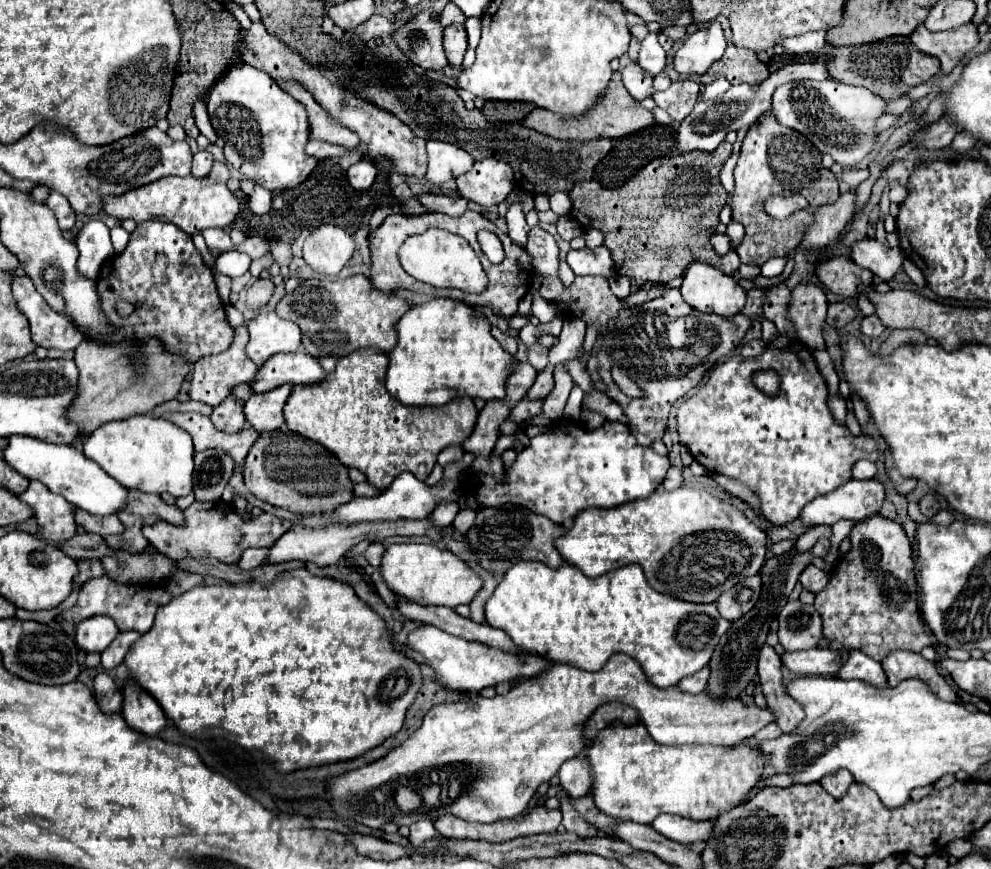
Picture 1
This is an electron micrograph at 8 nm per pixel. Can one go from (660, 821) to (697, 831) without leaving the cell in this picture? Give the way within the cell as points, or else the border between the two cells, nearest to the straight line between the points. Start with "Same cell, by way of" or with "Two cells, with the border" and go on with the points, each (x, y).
Same cell, by way of (679, 829)

